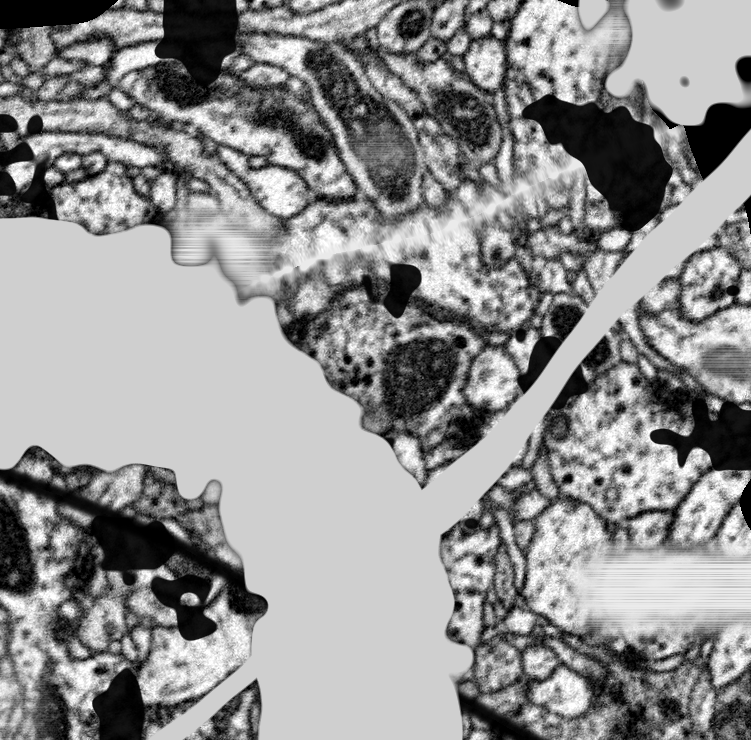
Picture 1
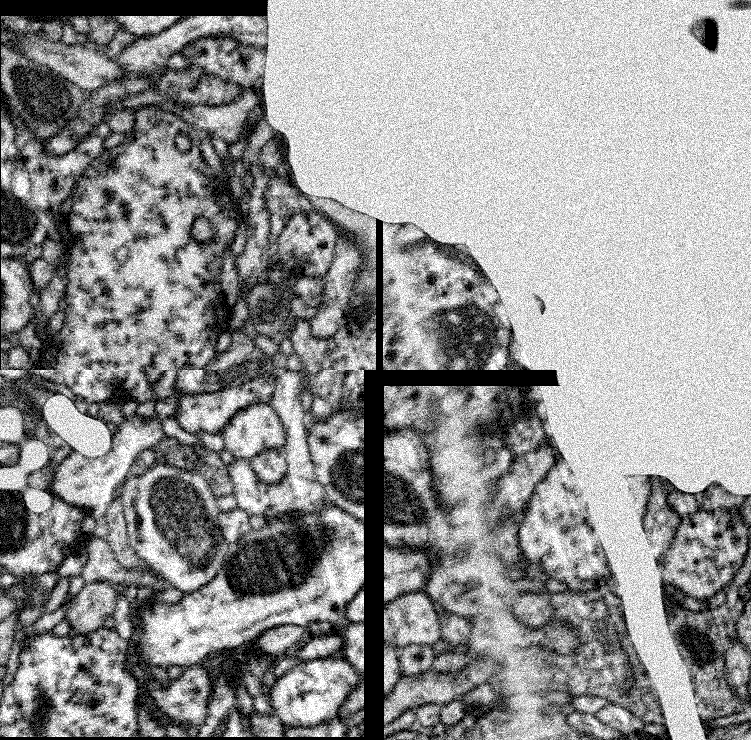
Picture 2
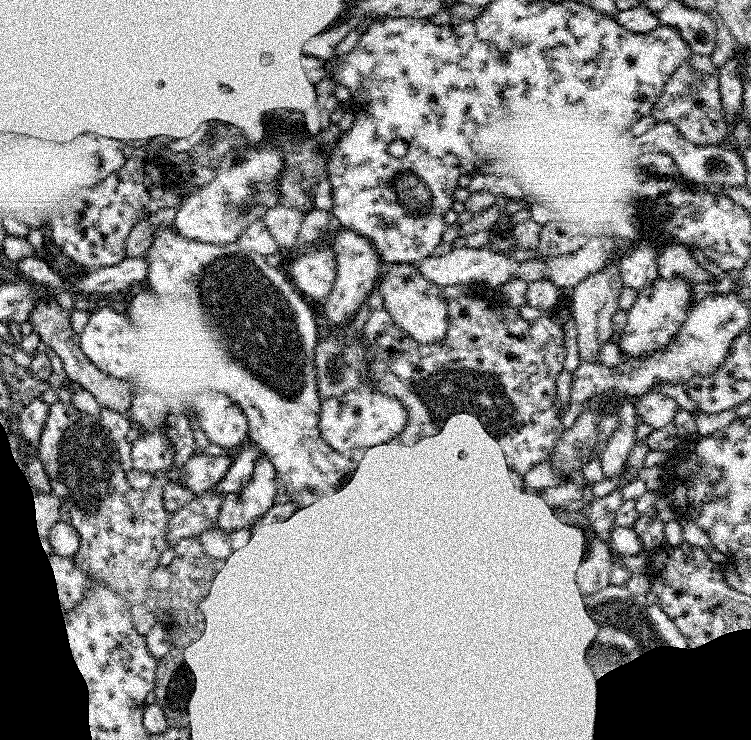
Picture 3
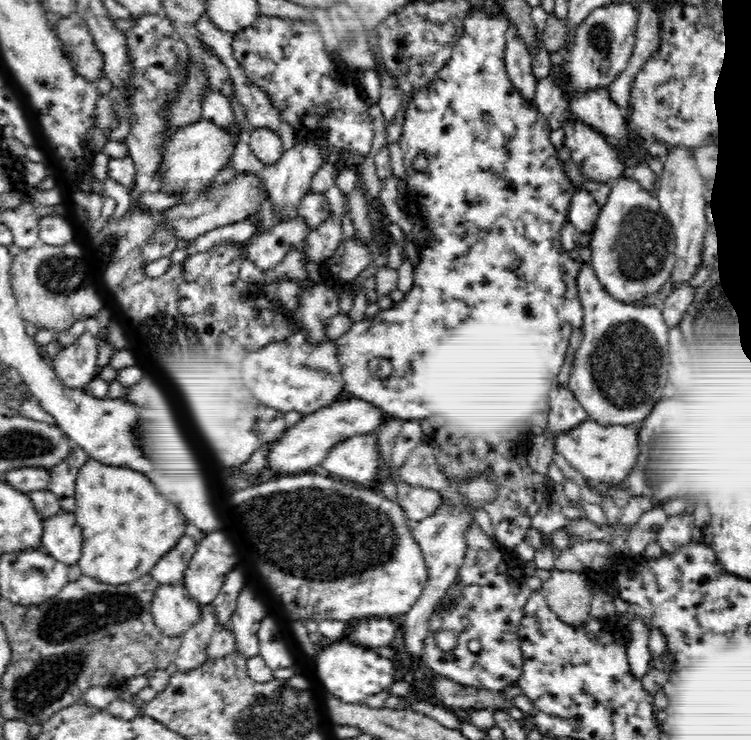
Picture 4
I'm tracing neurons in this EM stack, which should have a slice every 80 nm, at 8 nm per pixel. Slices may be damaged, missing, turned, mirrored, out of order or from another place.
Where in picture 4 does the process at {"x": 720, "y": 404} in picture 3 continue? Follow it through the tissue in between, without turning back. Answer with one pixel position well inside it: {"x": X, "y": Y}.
{"x": 160, "y": 59}

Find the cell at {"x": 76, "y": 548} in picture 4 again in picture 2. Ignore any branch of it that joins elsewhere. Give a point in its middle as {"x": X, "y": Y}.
{"x": 660, "y": 524}

